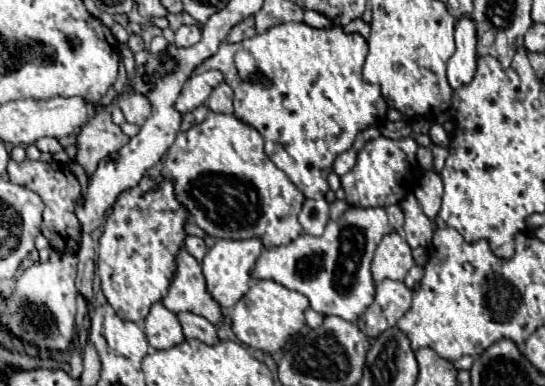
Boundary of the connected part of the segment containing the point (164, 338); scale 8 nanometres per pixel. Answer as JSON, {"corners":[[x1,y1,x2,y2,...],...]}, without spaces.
{"corners":[[163,303,151,305,151,311,145,317,145,335,153,349,169,349,185,339,175,313,165,309]]}

